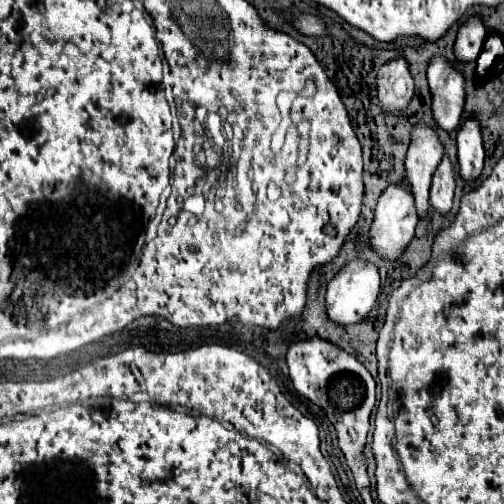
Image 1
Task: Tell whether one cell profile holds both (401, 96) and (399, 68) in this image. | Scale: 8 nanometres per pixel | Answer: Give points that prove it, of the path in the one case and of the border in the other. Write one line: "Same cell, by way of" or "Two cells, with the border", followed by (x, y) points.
Same cell, by way of (401, 82)

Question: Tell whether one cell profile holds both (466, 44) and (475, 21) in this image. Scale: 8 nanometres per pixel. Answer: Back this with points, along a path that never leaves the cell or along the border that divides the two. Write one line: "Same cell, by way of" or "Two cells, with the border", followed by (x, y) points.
Same cell, by way of (464, 37)

